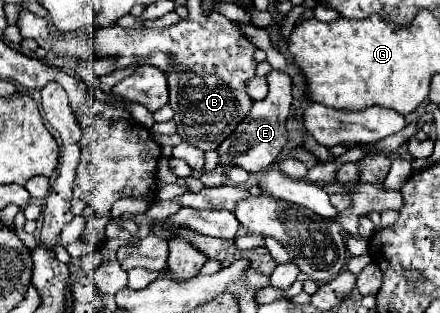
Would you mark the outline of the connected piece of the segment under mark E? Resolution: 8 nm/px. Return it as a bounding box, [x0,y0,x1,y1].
[200,71,292,187]

